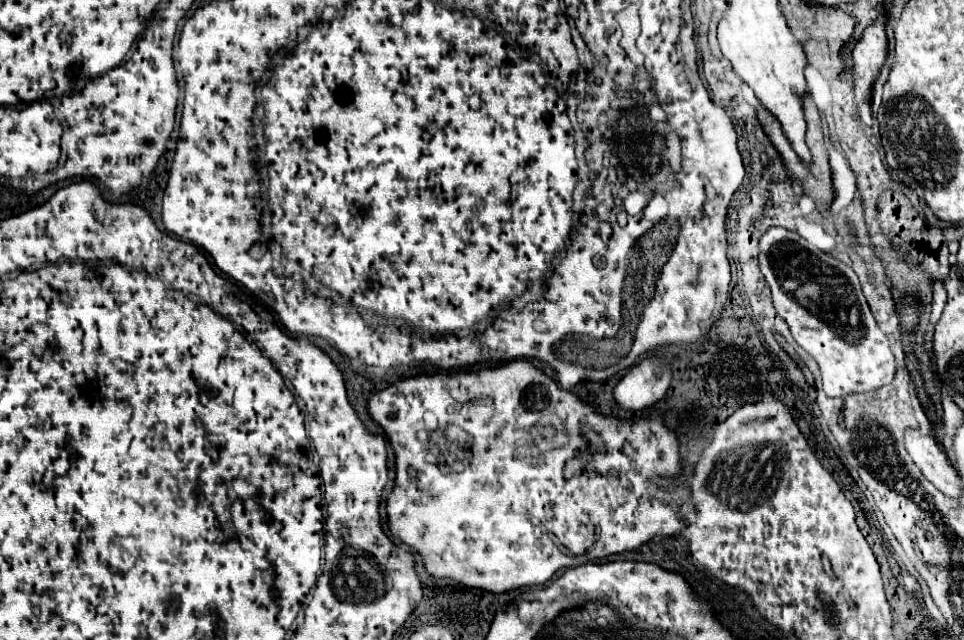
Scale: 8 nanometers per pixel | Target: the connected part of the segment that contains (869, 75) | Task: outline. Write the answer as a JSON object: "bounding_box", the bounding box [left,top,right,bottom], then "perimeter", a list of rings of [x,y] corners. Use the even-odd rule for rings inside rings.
{"bounding_box":[852,19,888,99],"perimeter":[[[882,19],[870,25],[864,31],[862,41],[856,43],[852,51],[854,77],[856,77],[856,99],[862,99],[866,93],[870,93],[870,87],[886,59],[886,45],[888,45],[888,39],[884,33]]]}

